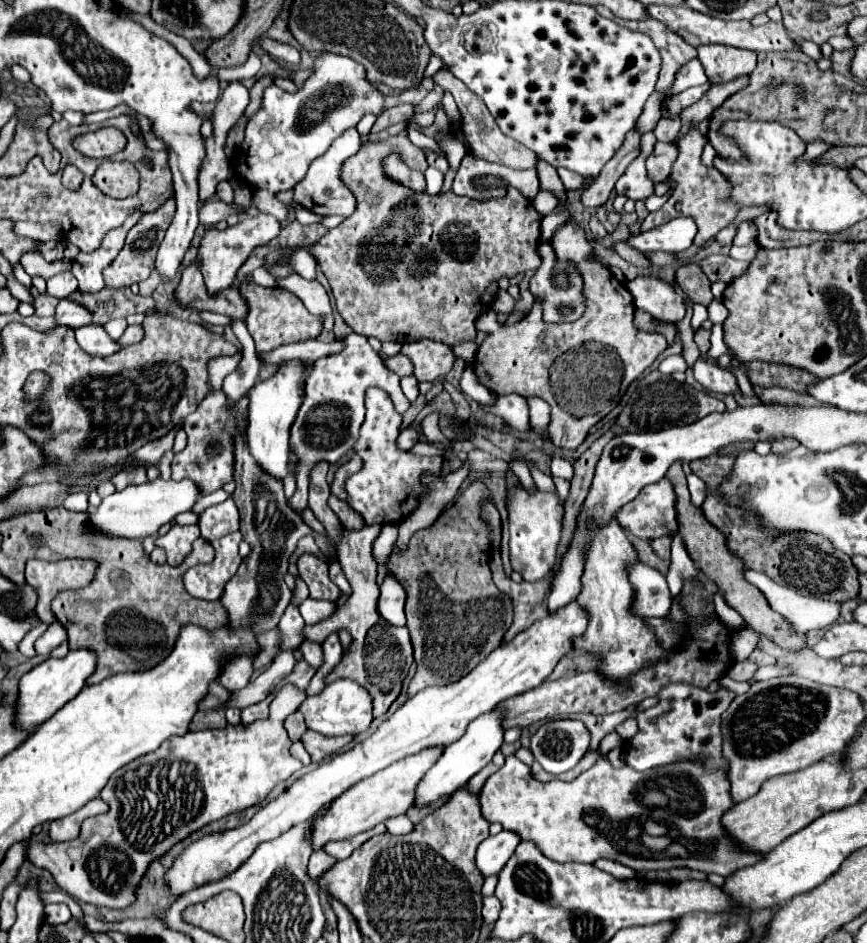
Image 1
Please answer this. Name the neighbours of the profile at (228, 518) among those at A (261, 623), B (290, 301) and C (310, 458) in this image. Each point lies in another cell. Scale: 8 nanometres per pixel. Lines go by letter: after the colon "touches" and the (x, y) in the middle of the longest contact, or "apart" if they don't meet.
A: touches (238, 511)
B: apart
C: apart

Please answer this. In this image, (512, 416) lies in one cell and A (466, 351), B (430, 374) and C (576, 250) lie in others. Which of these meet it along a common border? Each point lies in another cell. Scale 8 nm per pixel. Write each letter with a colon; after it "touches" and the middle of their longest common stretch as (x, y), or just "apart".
A: apart
B: apart
C: touches (513, 393)

